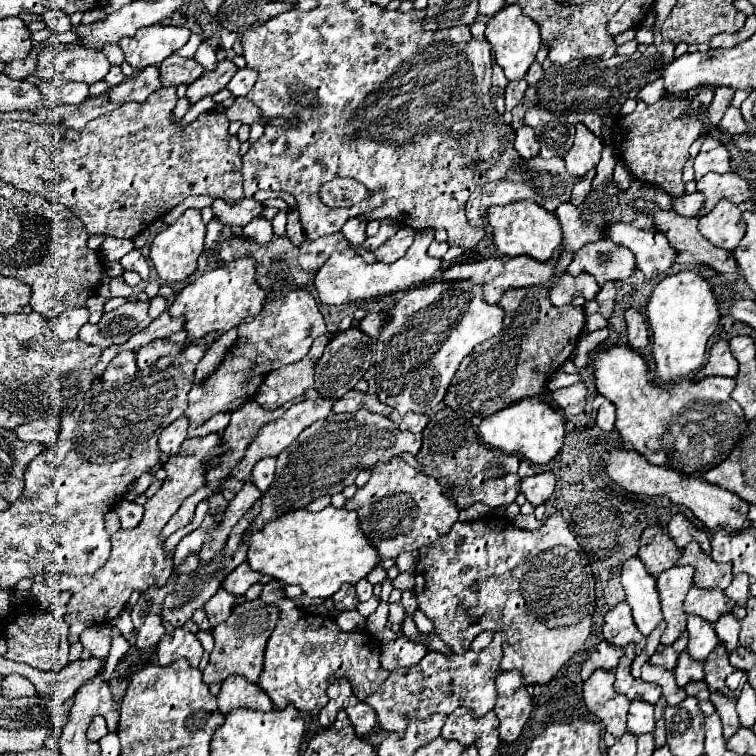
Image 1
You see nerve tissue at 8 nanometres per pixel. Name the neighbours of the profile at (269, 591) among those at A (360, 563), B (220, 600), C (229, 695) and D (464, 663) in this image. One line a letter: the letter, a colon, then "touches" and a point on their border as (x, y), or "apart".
A: touches (279, 581)
B: apart
C: touches (266, 693)
D: touches (379, 688)

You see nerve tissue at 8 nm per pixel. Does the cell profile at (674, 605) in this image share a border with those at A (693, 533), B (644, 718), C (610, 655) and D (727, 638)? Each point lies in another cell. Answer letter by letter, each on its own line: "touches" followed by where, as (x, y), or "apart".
A: apart
B: apart
C: apart
D: apart

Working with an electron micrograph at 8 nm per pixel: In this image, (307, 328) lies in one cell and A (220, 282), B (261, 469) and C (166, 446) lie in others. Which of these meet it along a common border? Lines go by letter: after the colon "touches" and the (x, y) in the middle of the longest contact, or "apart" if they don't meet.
A: touches (257, 313)
B: apart
C: touches (187, 420)

